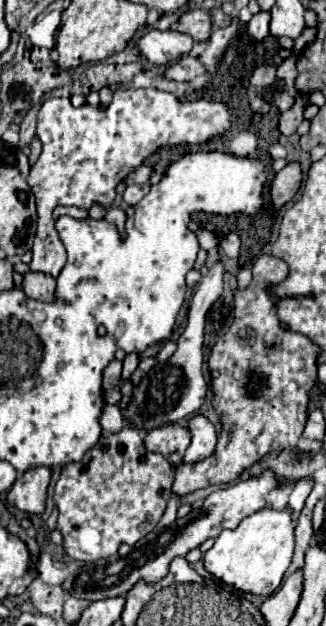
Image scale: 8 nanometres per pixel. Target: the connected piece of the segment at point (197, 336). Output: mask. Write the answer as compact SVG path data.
M220 260L214 262L214 266L208 270L208 274L200 280L192 302L190 302L190 312L188 312L188 324L184 334L178 338L178 350L168 362L160 362L156 368L152 368L146 378L134 388L134 398L128 404L128 408L122 412L124 418L140 428L140 430L154 430L164 424L172 424L180 418L186 418L194 414L206 398L208 384L202 376L202 340L204 340L204 322L206 322L206 312L210 306L222 296L222 276L224 276L224 264Z

